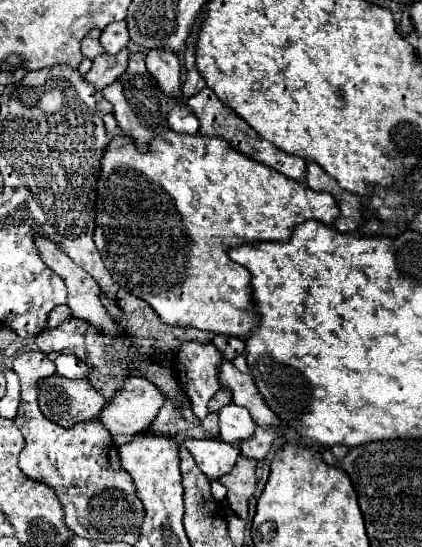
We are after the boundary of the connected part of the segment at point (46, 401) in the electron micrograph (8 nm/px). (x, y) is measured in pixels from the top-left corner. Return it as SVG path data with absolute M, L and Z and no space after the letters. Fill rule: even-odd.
M52 374L38 388L38 404L46 418L58 426L72 428L76 422L96 418L106 398L86 378L70 380Z

